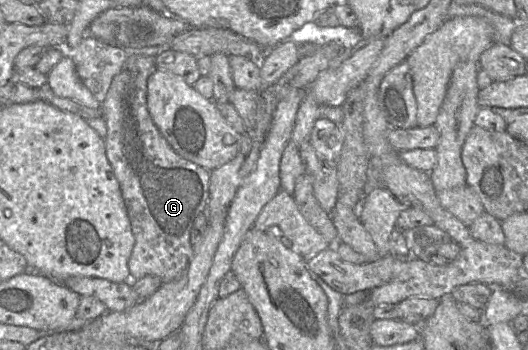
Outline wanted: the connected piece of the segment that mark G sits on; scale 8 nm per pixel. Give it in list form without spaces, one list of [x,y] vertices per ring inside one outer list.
[[[127,56],[121,71],[110,85],[101,110],[107,125],[104,138],[106,157],[118,180],[134,236],[128,260],[130,280],[154,275],[166,283],[182,275],[191,259],[191,229],[195,218],[206,210],[210,172],[177,154],[154,124],[147,108],[147,80],[154,69],[155,57]]]

